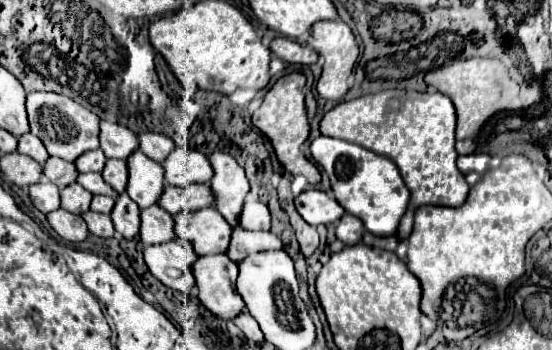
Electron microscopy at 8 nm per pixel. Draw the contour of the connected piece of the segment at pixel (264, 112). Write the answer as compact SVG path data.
M300 71L280 77L274 83L274 87L266 93L262 105L252 113L252 123L270 139L270 143L276 151L276 157L284 165L286 171L290 171L292 175L304 175L310 185L318 185L320 171L318 171L316 163L312 159L308 159L300 149L310 133L310 123L306 117L306 105L304 105L304 93L302 93L304 85L306 85L306 75Z

